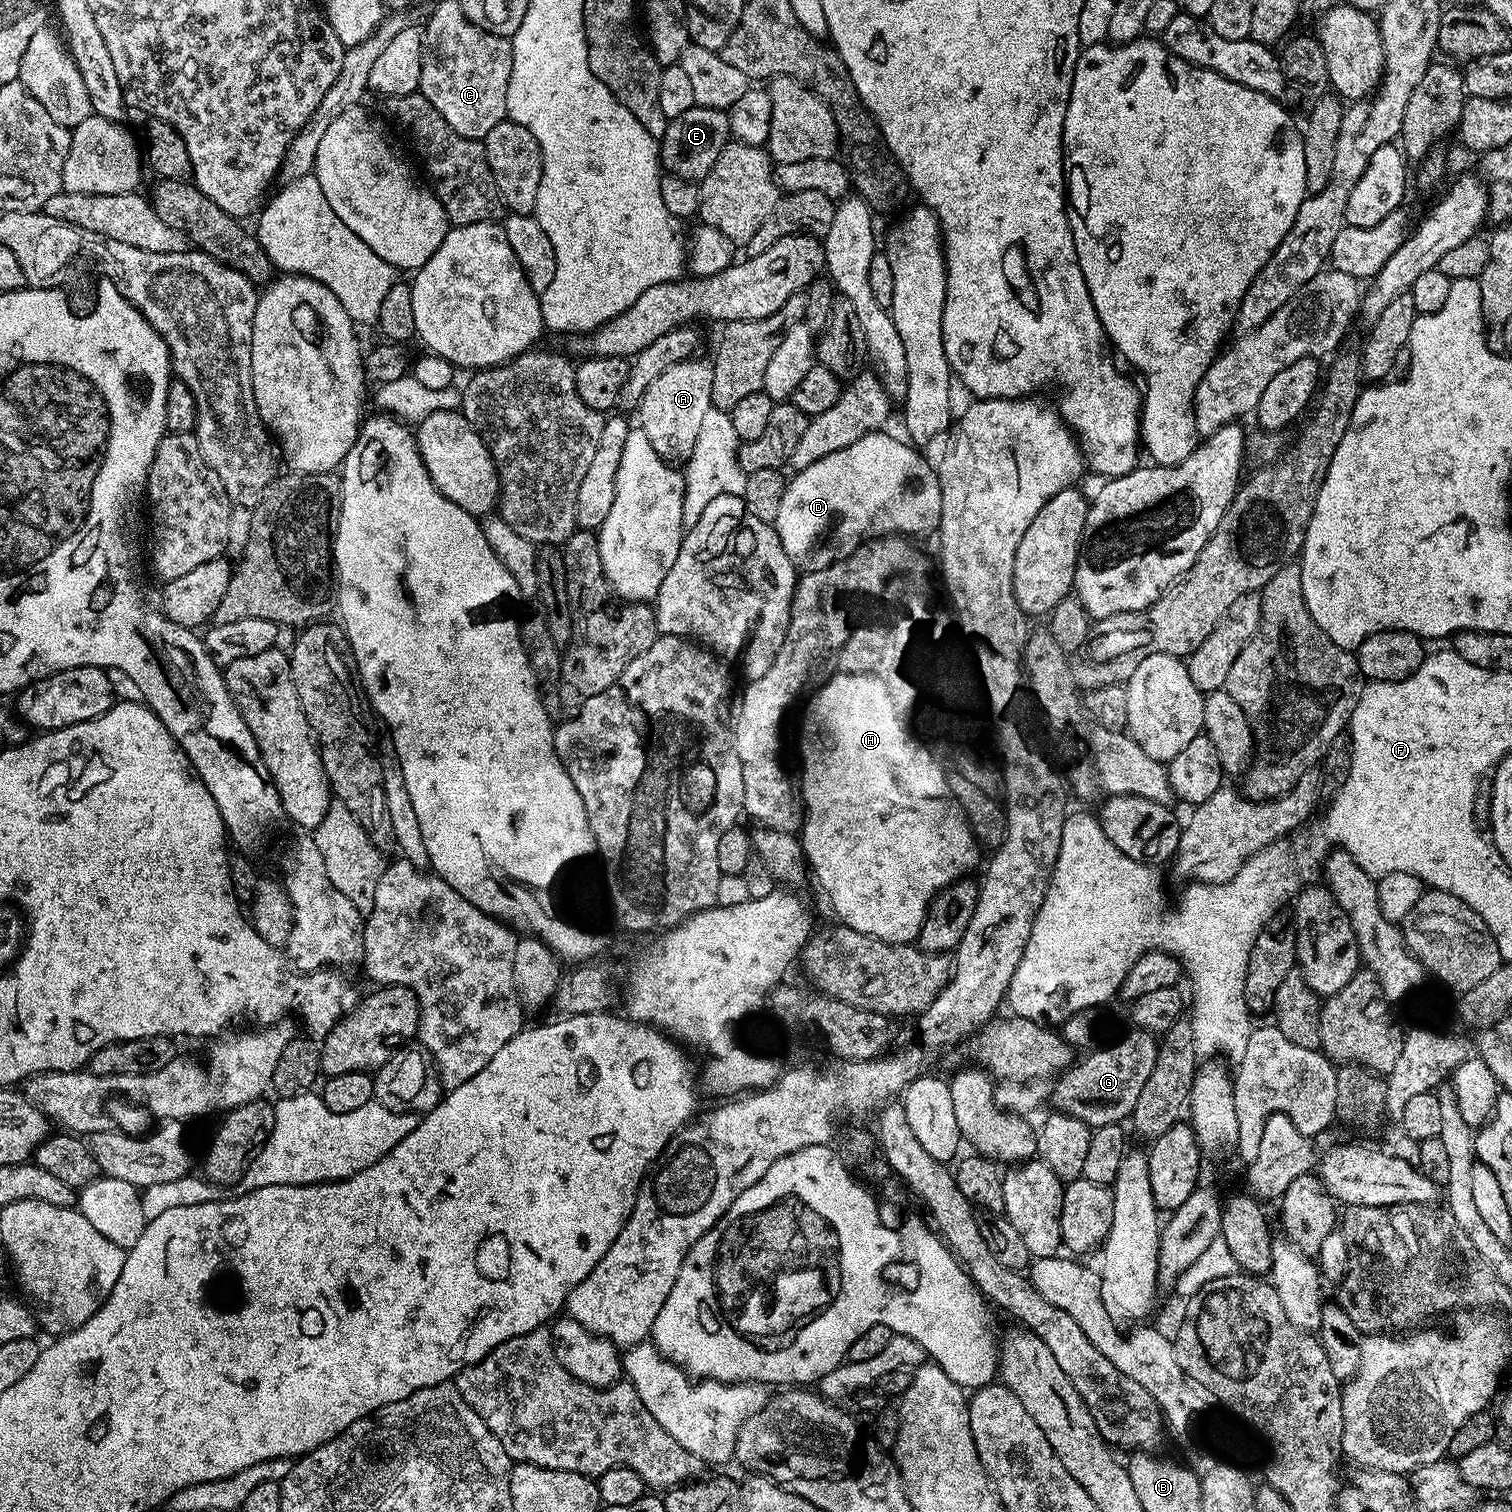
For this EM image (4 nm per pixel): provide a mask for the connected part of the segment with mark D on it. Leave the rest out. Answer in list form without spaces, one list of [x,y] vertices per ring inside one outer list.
[[[888,430],[872,431],[850,446],[799,469],[796,477],[788,480],[774,525],[776,538],[782,542],[782,550],[792,559],[793,565],[804,572],[817,572],[837,560],[845,560],[869,538],[893,534],[913,538],[923,532],[935,533],[942,514],[940,478],[937,469],[933,465],[931,468],[915,451],[919,452],[911,443],[903,444],[898,437],[891,436]]]

